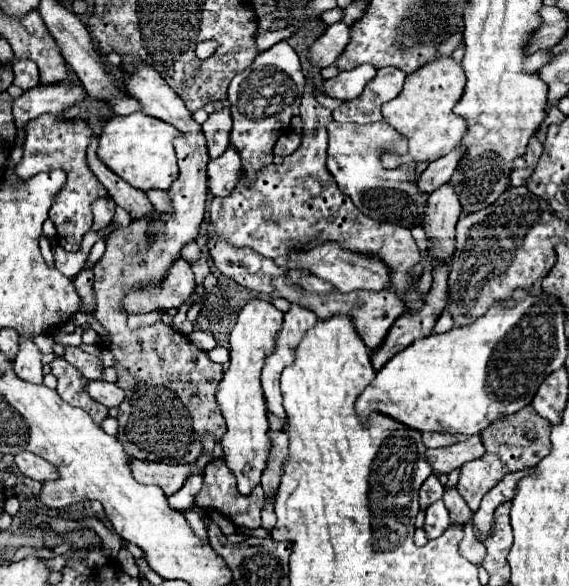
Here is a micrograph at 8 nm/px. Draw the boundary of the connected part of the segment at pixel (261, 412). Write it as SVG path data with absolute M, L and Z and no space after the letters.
M252 299L238 313L238 321L234 331L230 333L230 367L224 373L224 379L218 385L216 399L222 407L222 415L226 419L228 431L222 437L222 459L228 469L236 477L236 487L242 495L250 495L254 487L260 485L260 477L266 469L268 455L272 449L272 441L268 437L268 409L262 397L260 373L266 361L266 353L274 349L274 337L282 329L282 311L278 311L272 303L262 299Z

